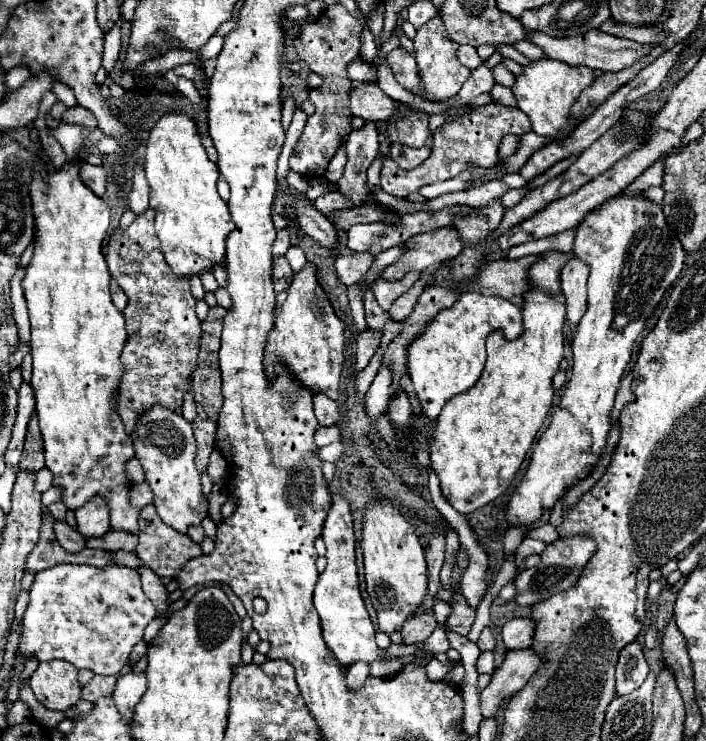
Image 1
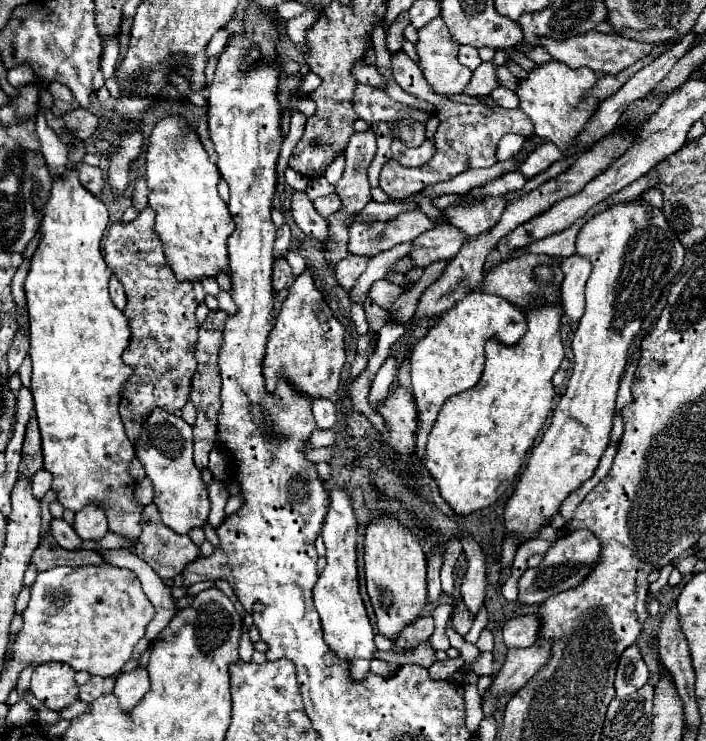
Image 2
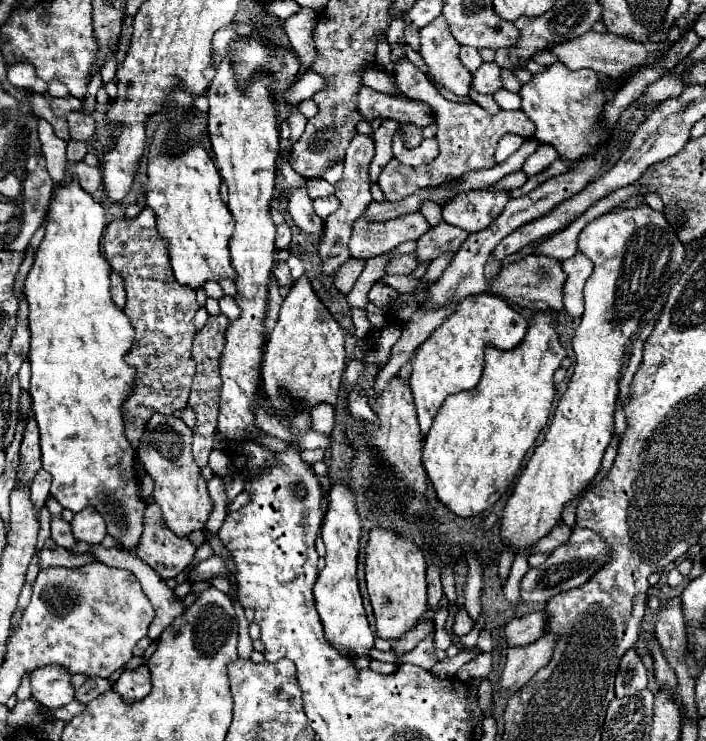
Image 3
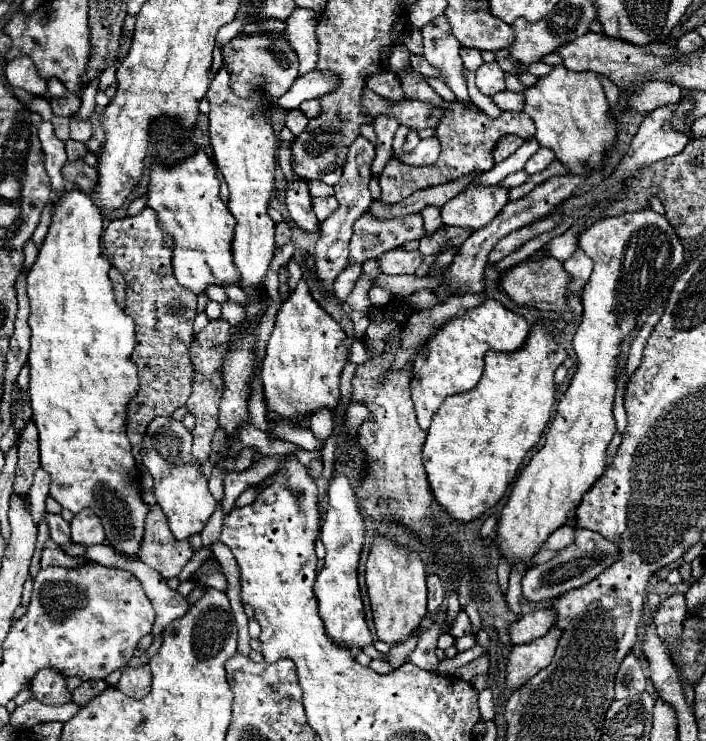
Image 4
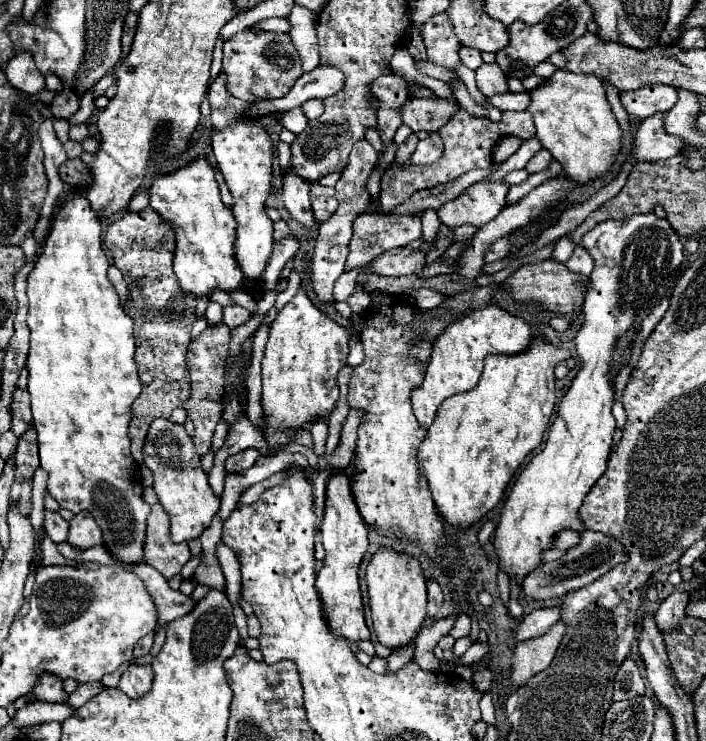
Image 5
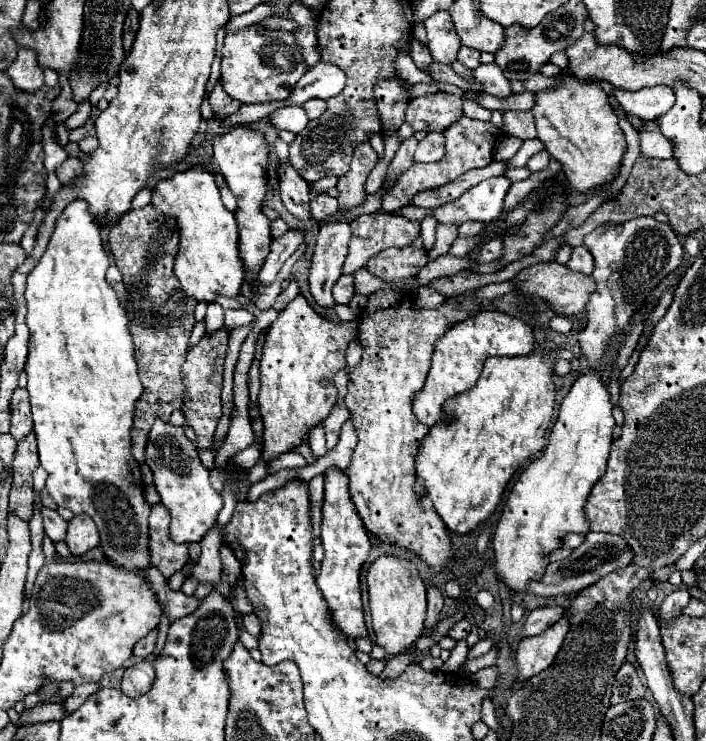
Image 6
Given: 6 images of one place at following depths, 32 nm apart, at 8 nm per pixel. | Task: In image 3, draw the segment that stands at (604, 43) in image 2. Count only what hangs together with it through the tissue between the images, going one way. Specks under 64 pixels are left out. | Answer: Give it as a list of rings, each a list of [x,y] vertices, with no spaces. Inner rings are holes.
[[[594,30],[572,38],[568,42],[562,44],[554,44],[550,48],[550,52],[568,68],[572,70],[580,70],[580,68],[590,68],[598,74],[604,74],[608,78],[620,78],[622,74],[626,74],[632,66],[636,64],[654,64],[664,52],[668,52],[668,48],[672,46],[672,42],[658,42],[658,44],[650,44],[650,42],[634,42],[630,38],[624,36],[616,36],[616,34],[598,34]]]

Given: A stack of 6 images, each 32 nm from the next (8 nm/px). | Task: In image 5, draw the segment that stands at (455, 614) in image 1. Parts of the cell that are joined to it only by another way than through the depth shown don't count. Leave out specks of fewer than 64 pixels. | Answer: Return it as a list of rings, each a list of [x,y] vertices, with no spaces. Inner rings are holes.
[[[462,614],[462,620],[456,620],[456,624],[452,628],[452,636],[462,638],[462,636],[468,636],[468,634],[470,634],[470,622],[468,622],[468,616]]]

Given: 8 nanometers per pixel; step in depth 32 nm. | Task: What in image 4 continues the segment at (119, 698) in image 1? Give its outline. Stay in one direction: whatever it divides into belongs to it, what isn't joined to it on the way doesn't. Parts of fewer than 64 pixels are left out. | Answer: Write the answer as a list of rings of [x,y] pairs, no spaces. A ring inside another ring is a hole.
[[[148,666],[126,668],[122,672],[122,678],[116,684],[116,688],[124,696],[130,696],[134,700],[140,700],[140,698],[144,698],[150,692],[150,682],[152,682],[152,674],[150,674],[150,668]]]

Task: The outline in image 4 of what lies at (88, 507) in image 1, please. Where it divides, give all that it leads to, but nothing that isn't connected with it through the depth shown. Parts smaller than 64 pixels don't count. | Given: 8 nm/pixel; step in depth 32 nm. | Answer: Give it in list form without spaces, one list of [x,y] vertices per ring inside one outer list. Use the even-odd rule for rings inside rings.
[[[90,508],[78,512],[70,522],[70,526],[72,526],[72,540],[78,544],[94,546],[94,544],[102,544],[104,540],[102,520],[94,512],[90,512]]]

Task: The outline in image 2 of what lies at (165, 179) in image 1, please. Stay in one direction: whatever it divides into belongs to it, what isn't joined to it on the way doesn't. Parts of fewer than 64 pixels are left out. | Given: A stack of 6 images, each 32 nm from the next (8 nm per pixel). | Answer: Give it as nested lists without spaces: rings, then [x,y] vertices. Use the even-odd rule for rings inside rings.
[[[174,114],[162,118],[148,140],[146,150],[146,182],[148,182],[148,204],[156,210],[156,234],[162,240],[162,248],[170,268],[174,270],[178,280],[202,280],[204,276],[216,276],[220,270],[228,272],[228,254],[226,240],[234,232],[234,220],[228,212],[226,202],[218,196],[216,184],[220,180],[220,172],[216,164],[210,162],[204,146],[196,132],[188,126],[188,122]]]

